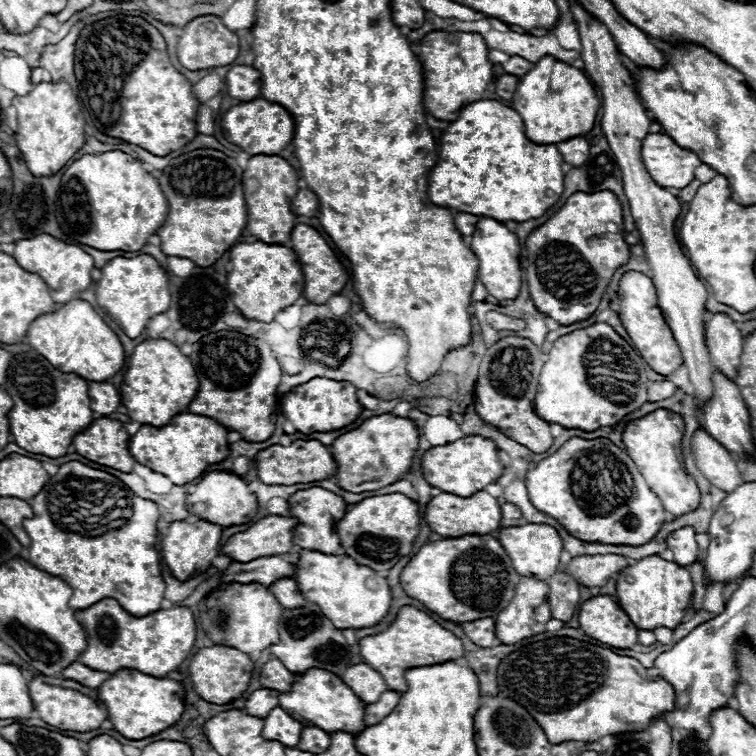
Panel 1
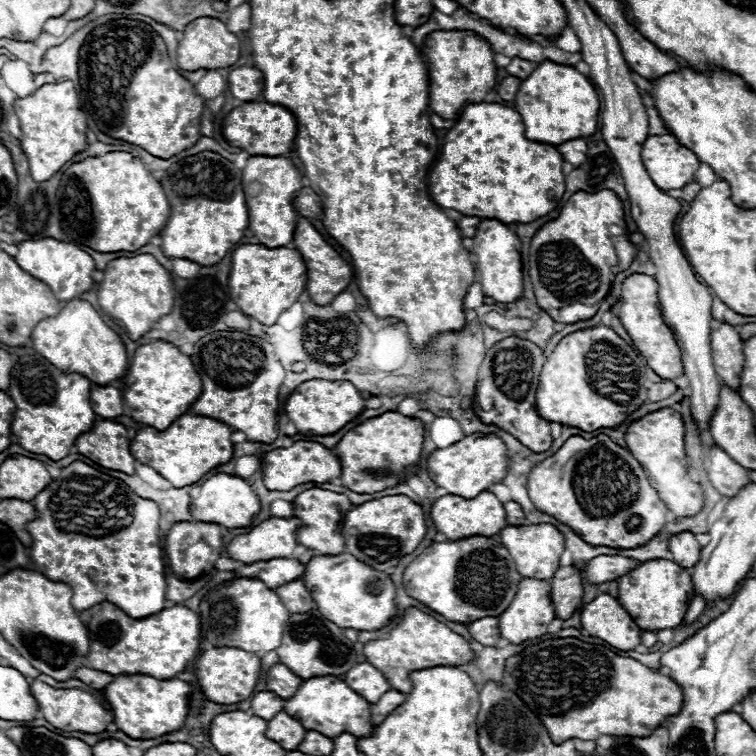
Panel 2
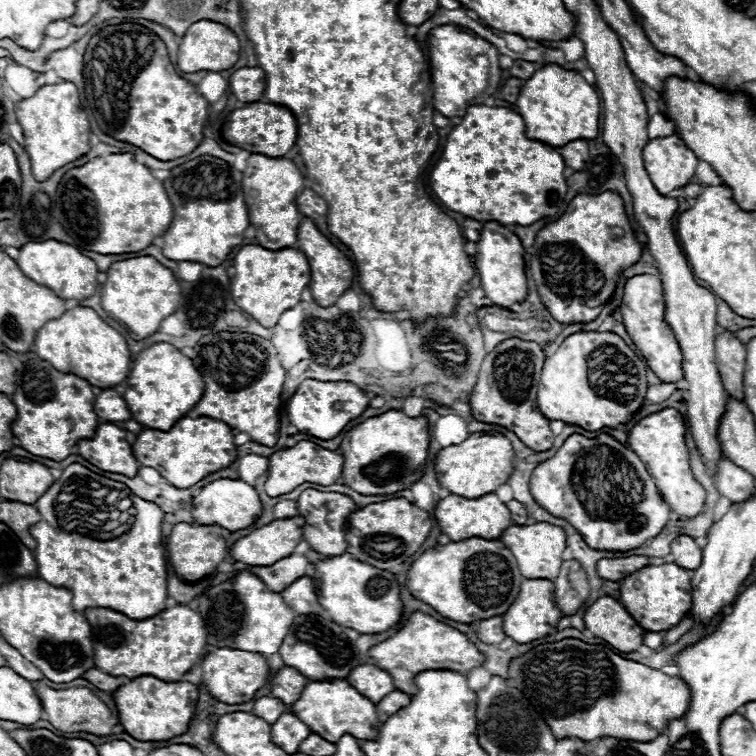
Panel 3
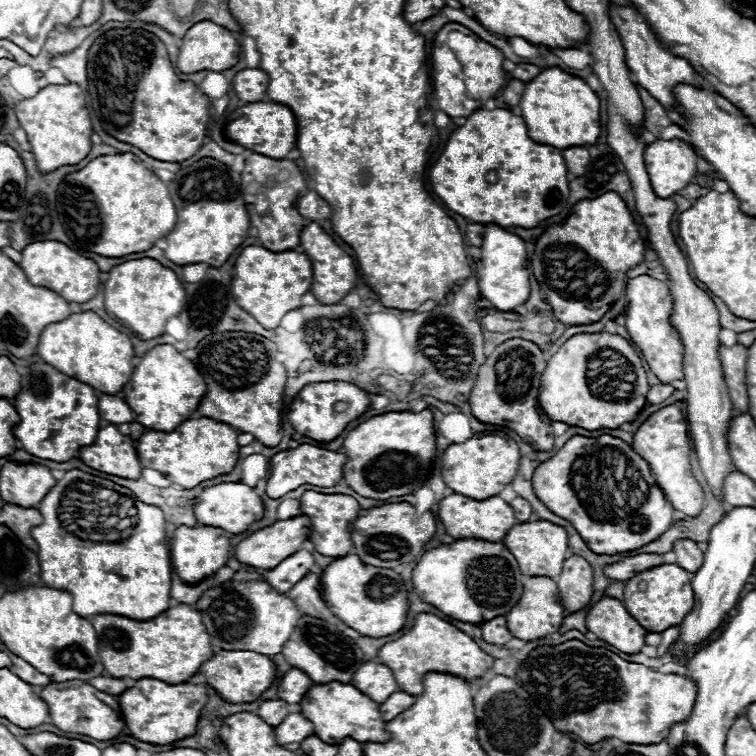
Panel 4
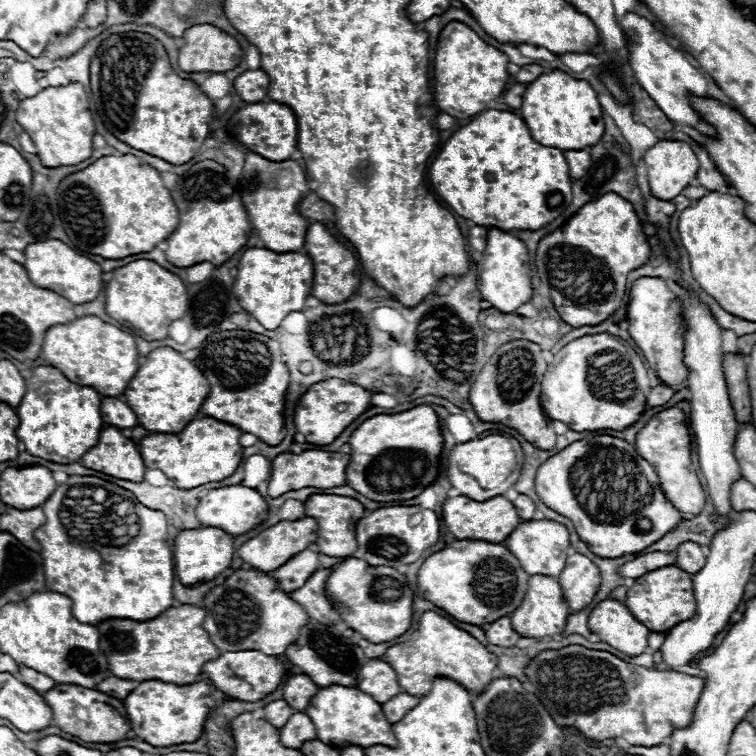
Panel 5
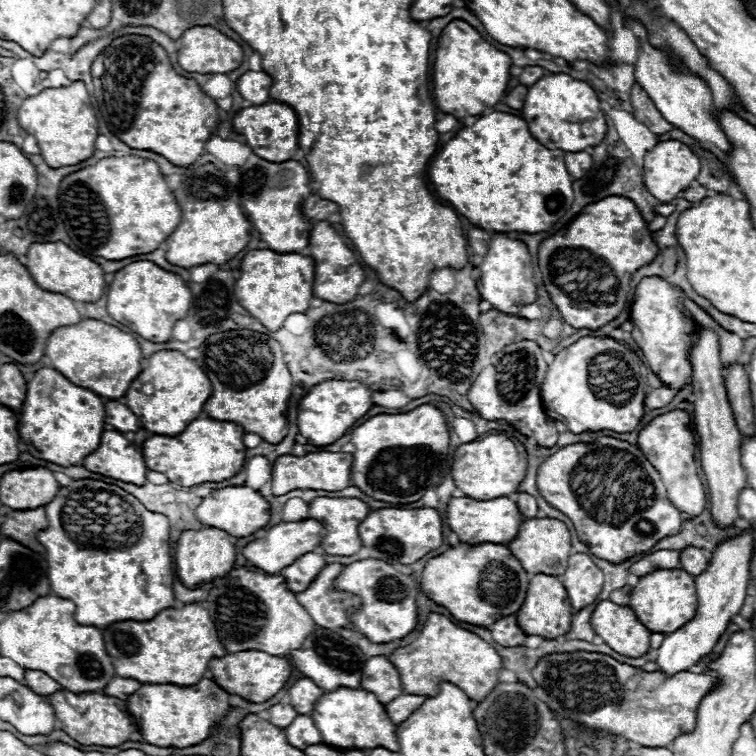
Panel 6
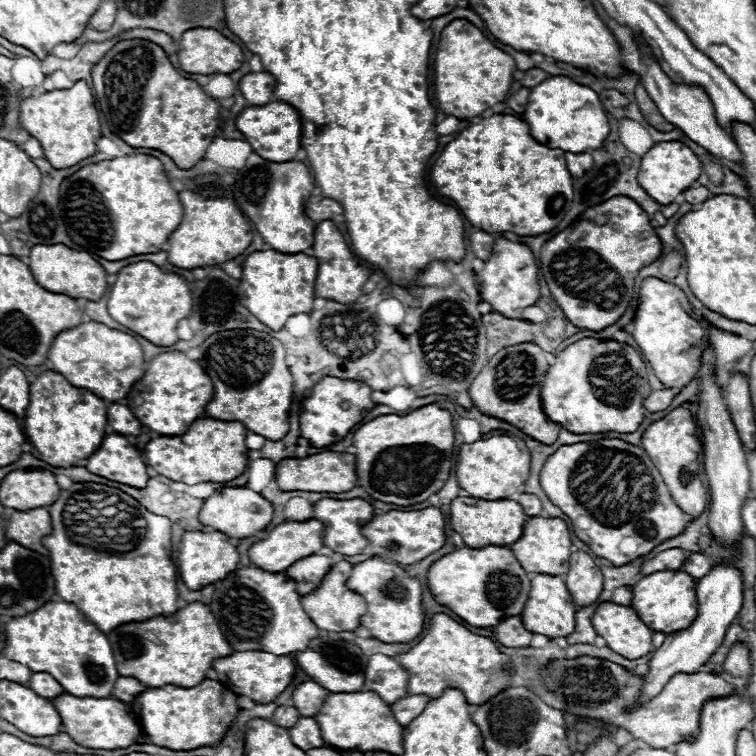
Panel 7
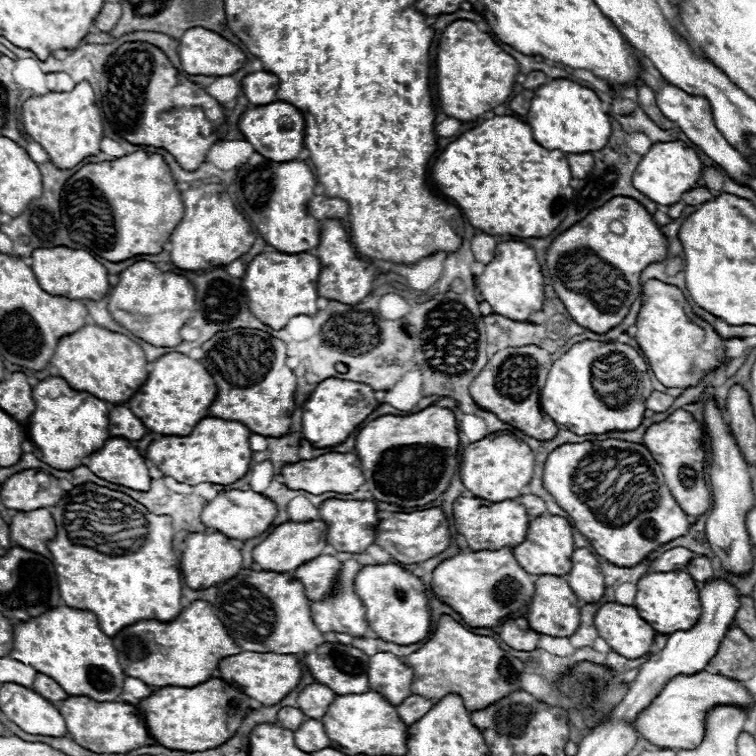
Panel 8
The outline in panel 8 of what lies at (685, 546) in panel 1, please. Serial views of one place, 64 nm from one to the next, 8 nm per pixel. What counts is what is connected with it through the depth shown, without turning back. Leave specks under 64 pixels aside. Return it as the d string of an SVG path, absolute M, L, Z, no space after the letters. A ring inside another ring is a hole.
M696 556L696 558L692 558L692 560L684 566L684 570L686 570L696 582L706 582L706 580L710 580L712 574L714 574L712 562L710 562L710 558L706 558L706 556Z

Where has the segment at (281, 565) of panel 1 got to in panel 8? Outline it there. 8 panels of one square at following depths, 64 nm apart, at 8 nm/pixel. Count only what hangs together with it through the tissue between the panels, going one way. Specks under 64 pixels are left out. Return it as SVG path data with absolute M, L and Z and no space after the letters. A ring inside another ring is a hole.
M318 556L316 560L296 568L294 576L304 584L304 592L308 592L310 600L322 600L330 594L340 566L342 562L334 556Z

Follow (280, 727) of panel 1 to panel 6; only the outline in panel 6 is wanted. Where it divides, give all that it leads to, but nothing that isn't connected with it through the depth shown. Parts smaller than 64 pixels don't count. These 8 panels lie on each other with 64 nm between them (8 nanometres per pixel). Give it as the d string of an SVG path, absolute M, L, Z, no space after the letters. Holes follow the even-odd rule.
M298 714L290 726L284 728L284 734L288 736L288 744L296 744L296 748L306 748L308 744L320 744L320 732L310 716Z

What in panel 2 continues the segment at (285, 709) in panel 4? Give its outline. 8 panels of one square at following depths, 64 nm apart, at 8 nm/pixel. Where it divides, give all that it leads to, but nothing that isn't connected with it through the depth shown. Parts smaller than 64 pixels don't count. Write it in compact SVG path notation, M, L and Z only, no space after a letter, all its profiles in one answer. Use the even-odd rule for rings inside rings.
M256 692L250 700L248 712L252 712L252 716L260 716L264 720L270 720L280 710L284 710L280 696L276 696L274 692Z

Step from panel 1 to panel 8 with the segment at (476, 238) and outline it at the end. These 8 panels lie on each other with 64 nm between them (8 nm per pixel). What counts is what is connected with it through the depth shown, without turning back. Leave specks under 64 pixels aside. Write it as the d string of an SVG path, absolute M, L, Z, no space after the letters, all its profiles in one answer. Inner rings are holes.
M500 242L496 246L496 256L486 264L484 272L478 276L476 286L482 298L492 306L494 314L510 320L526 322L526 316L544 306L544 276L536 254L530 246L522 242Z

